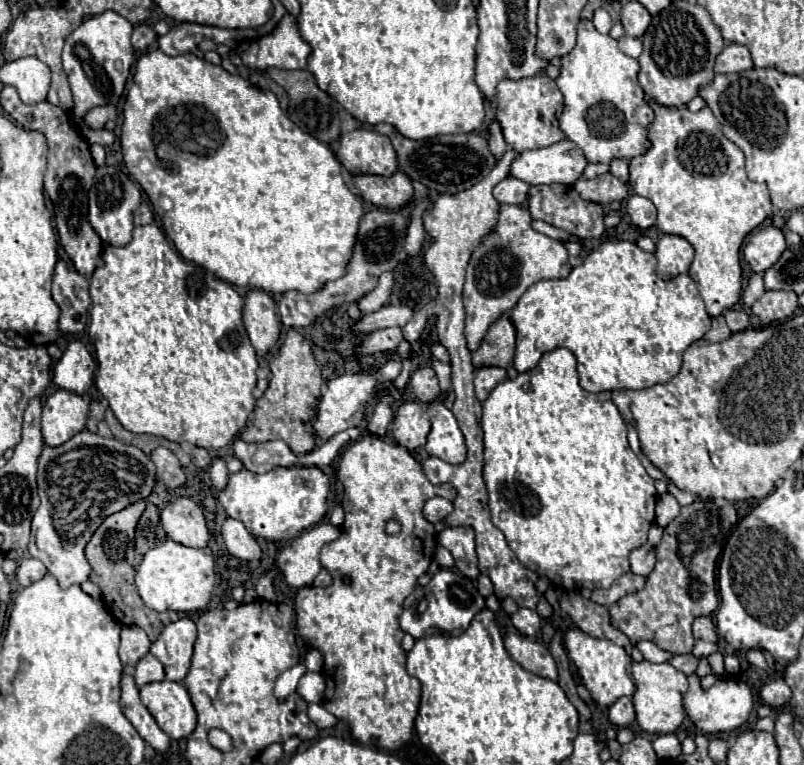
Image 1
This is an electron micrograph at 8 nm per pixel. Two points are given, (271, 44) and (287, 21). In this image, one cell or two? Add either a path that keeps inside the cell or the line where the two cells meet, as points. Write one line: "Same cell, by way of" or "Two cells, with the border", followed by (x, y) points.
Same cell, by way of (279, 34)

